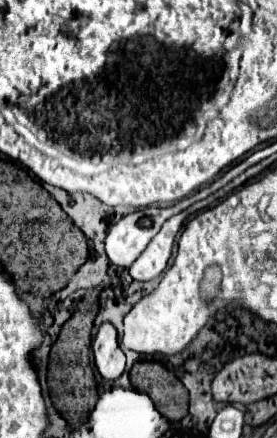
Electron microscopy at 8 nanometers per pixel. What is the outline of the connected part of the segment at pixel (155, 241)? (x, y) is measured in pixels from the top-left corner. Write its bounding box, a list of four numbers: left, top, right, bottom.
[130,179,237,282]

